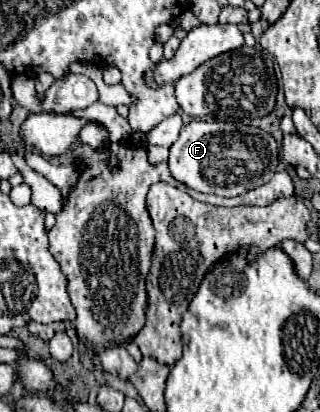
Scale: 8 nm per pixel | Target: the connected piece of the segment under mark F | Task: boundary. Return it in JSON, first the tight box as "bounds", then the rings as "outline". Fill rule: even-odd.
{"bounds":[167,120,279,196],"outline":[[[191,120],[181,128],[177,142],[169,148],[167,166],[171,176],[185,186],[217,196],[239,196],[267,184],[279,168],[279,148],[271,134],[241,122]]]}

